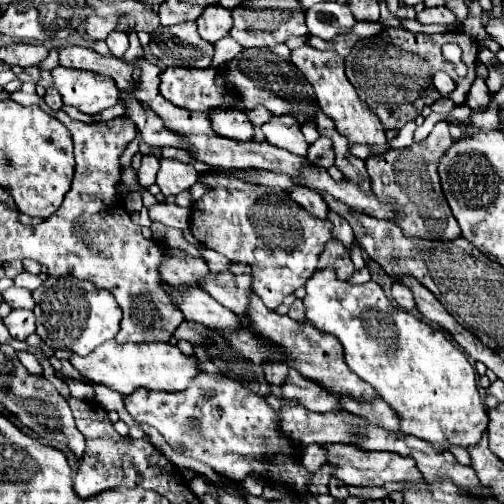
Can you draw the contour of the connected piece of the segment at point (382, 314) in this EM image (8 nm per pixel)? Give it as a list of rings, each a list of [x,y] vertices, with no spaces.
[[[334,269],[316,271],[306,283],[306,297],[302,301],[306,307],[304,311],[308,323],[314,325],[320,333],[334,335],[342,343],[348,367],[362,381],[370,383],[380,399],[392,407],[400,419],[400,431],[404,435],[432,443],[438,453],[444,453],[452,447],[468,449],[480,441],[488,429],[488,411],[478,391],[474,367],[438,327],[432,327],[414,315],[396,309],[396,305],[384,295],[384,289],[378,283],[368,281],[364,285],[350,285],[346,281],[338,281]]]

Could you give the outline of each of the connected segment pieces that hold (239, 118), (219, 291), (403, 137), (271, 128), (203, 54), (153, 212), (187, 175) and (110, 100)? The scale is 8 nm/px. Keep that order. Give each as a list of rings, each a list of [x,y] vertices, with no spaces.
[[[216,109],[214,113],[210,113],[210,119],[212,119],[214,131],[222,137],[228,137],[234,141],[252,141],[254,139],[254,127],[250,125],[244,111]]]
[[[210,271],[198,285],[206,289],[216,301],[220,301],[232,313],[242,315],[246,311],[246,301],[252,291],[250,275],[234,275],[232,271],[222,273]]]
[[[414,121],[408,122],[398,131],[398,134],[394,139],[388,141],[390,147],[392,147],[392,149],[404,149],[411,146],[414,143],[413,131],[416,127]]]
[[[288,115],[284,117],[272,117],[266,125],[262,125],[262,131],[268,139],[268,143],[272,143],[274,147],[286,149],[294,155],[306,157],[308,155],[308,141],[304,139],[302,131],[300,131],[300,123]]]
[[[194,21],[174,27],[160,25],[150,33],[150,37],[152,55],[166,67],[180,67],[180,59],[184,59],[184,67],[196,69],[206,69],[212,63],[214,45],[200,37]]]
[[[156,203],[150,207],[150,219],[160,221],[170,227],[186,229],[190,225],[190,211],[174,203]]]
[[[162,159],[160,171],[156,177],[156,185],[160,187],[160,191],[166,197],[178,195],[180,191],[190,189],[194,185],[194,181],[196,181],[196,171],[192,165],[172,161],[172,159]]]
[[[56,67],[52,71],[54,87],[60,91],[64,105],[72,105],[82,113],[96,115],[118,103],[118,89],[110,77],[98,73],[82,73],[78,69]]]

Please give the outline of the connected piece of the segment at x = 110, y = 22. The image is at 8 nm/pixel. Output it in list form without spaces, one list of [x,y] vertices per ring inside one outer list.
[[[120,13],[108,15],[108,17],[100,17],[100,15],[90,15],[84,21],[84,31],[92,37],[92,39],[106,39],[108,33],[114,29],[116,21],[118,21]]]

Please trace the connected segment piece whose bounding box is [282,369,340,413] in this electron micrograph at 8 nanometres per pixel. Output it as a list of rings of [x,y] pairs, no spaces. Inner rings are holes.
[[[296,369],[288,371],[286,381],[282,383],[282,397],[286,401],[296,401],[304,405],[310,411],[328,413],[330,409],[340,409],[340,403],[336,399],[336,393],[318,387],[314,381],[306,381],[302,375],[296,373]]]

